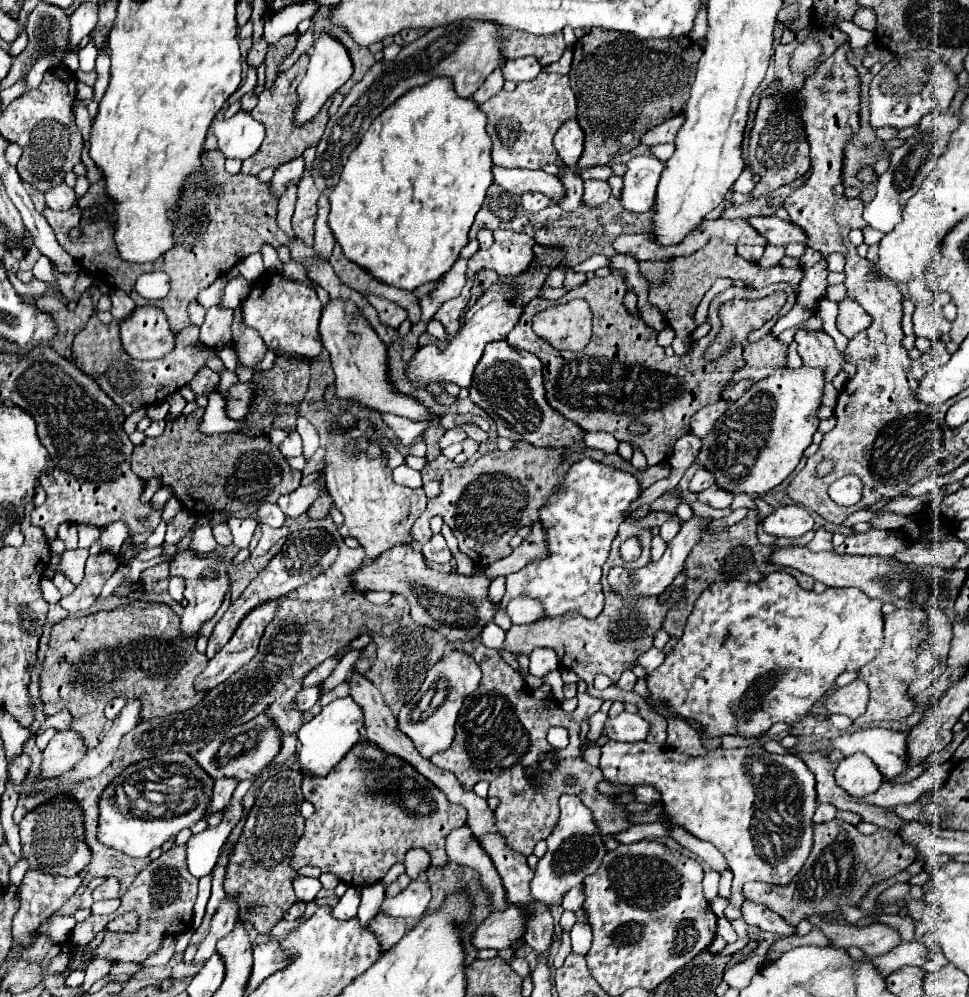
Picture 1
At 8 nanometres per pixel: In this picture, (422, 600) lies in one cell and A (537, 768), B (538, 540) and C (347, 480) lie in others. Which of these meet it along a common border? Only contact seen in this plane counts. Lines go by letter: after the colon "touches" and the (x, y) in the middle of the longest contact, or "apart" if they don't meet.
A: touches (465, 640)
B: touches (485, 576)
C: touches (390, 548)

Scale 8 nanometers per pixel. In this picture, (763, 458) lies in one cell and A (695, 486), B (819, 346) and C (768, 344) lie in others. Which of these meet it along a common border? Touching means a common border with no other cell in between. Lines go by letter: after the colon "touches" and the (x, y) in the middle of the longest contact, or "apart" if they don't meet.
A: touches (710, 473)
B: touches (824, 379)
C: touches (756, 383)

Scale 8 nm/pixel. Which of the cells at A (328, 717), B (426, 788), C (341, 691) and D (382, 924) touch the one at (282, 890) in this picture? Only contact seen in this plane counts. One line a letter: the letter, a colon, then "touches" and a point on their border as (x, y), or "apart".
A: touches (300, 771)
B: touches (296, 844)
C: apart
D: apart

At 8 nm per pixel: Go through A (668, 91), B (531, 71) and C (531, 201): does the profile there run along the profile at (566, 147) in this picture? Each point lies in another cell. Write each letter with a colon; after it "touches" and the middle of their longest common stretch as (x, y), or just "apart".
A: touches (583, 140)
B: apart
C: apart

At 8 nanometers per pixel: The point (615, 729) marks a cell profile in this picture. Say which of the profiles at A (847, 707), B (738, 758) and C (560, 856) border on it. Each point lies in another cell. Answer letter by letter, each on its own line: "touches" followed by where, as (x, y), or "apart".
A: apart
B: touches (626, 741)
C: apart

